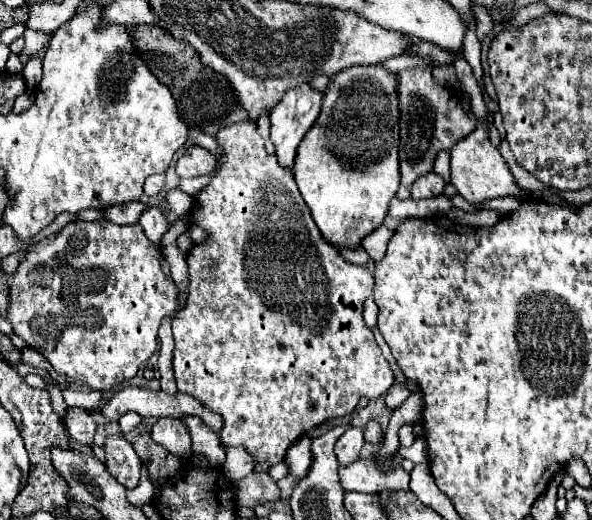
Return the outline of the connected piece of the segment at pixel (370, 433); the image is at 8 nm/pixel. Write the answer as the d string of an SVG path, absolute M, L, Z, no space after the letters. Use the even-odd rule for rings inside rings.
M375 420L367 422L367 426L365 426L363 430L365 430L365 440L367 440L369 444L381 444L381 440L383 440L383 430L381 430L381 426L379 426Z

